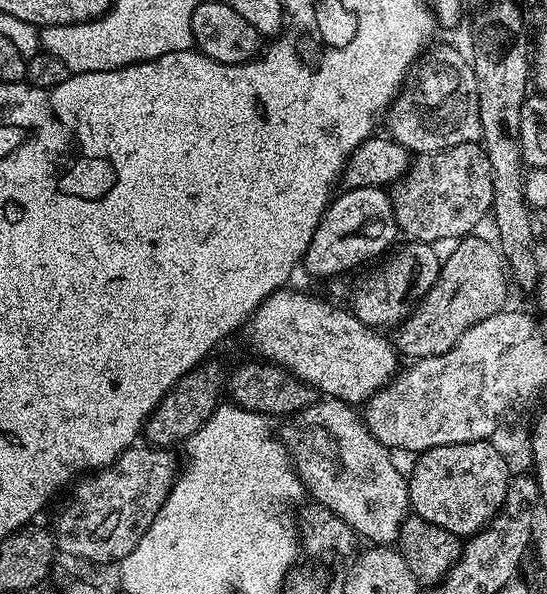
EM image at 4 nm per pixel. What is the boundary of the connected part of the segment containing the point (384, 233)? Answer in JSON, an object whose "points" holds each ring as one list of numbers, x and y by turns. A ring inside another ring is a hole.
{"points":[[374,185,344,188,342,192,328,204,321,215,317,231,313,233,313,239,309,241,301,262,302,268,307,268,315,277,335,277,338,273,347,273,350,269,373,260,374,257,382,258,396,244,395,237,400,236,391,195,386,188]]}

